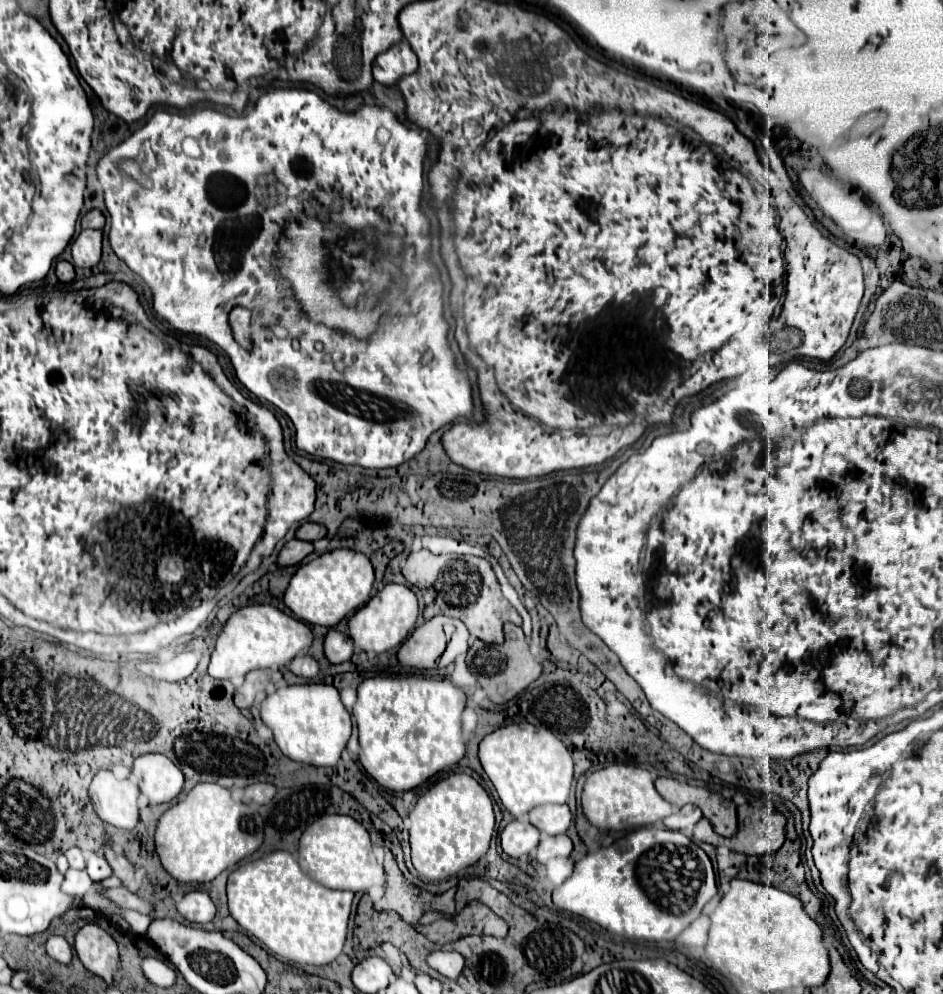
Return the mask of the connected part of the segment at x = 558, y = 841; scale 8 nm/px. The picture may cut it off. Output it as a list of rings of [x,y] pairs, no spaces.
[[[558,834],[558,836],[542,836],[540,844],[538,844],[538,854],[536,860],[540,864],[546,864],[550,858],[556,856],[570,856],[572,852],[572,840],[566,834]]]

